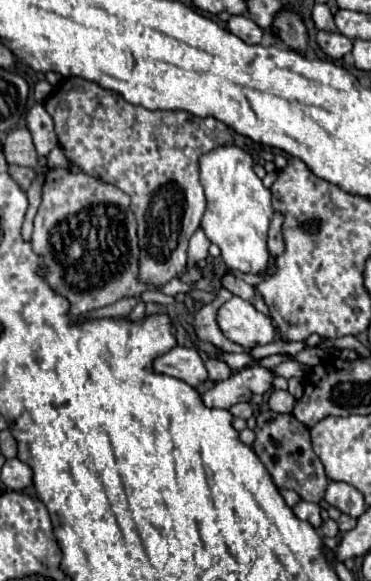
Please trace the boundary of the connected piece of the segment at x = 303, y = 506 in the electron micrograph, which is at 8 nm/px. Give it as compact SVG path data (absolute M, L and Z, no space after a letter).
M300 501L296 507L294 507L294 513L298 519L302 521L308 521L310 525L314 525L316 529L320 527L322 519L320 519L320 507L316 503L308 503L308 501Z

